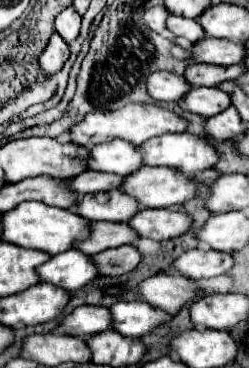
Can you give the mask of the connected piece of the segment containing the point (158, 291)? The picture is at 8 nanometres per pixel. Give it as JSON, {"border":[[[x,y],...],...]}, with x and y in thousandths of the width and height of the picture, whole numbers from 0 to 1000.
{"border":[[[675,742],[594,753],[554,774],[562,813],[643,845],[667,845],[675,856],[699,856],[739,823],[763,823],[787,796],[795,780],[779,764],[731,747],[675,747]]]}

